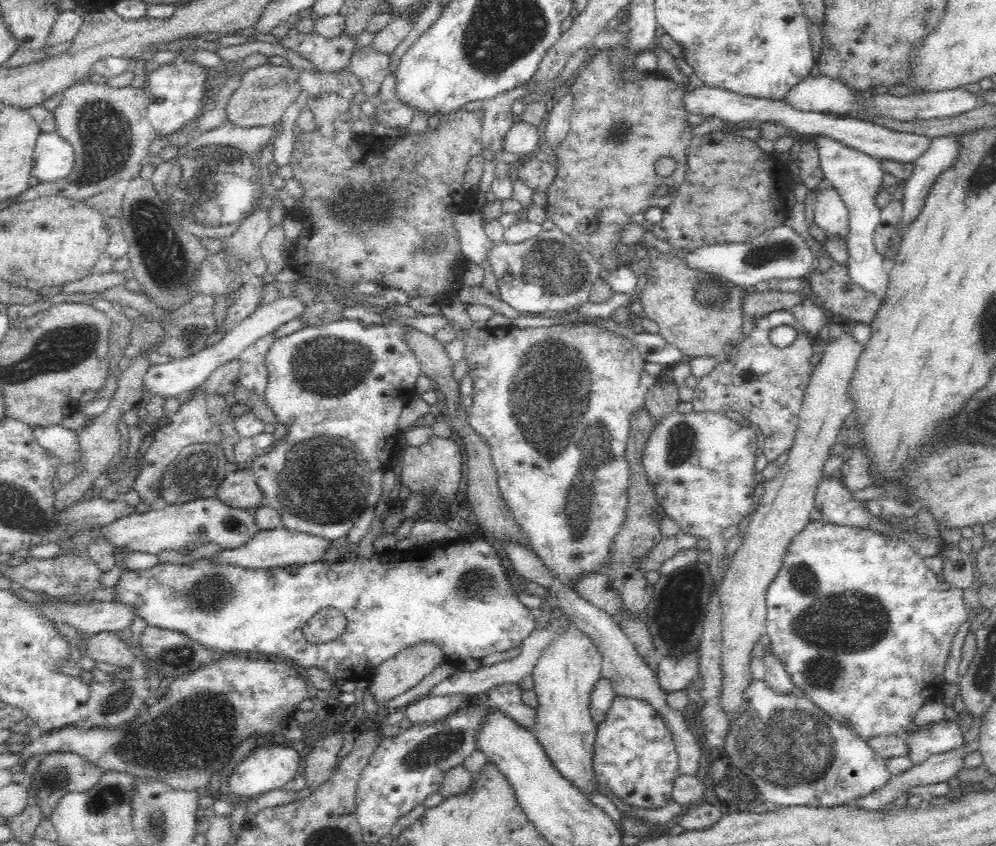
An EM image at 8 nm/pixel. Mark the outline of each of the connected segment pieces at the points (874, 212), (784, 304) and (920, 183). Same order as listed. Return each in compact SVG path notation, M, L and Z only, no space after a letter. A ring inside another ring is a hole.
M815 136L812 140L818 143L819 162L825 182L839 192L849 211L847 243L850 256L847 268L851 281L870 293L886 292L889 285L888 268L873 243L874 231L881 221L881 209L876 205L876 198L884 181L883 164L864 152L826 136Z
M770 288L763 292L755 291L744 295L743 314L758 319L776 310L793 310L797 304L803 302L803 297L800 293L775 291Z
M942 136L934 138L927 150L919 155L913 164L913 174L907 178L905 185L901 189L903 194L903 211L898 230L898 244L900 242L901 228L905 228L918 216L926 201L927 193L934 185L936 178L946 168L954 165L959 156L959 144L957 136Z

